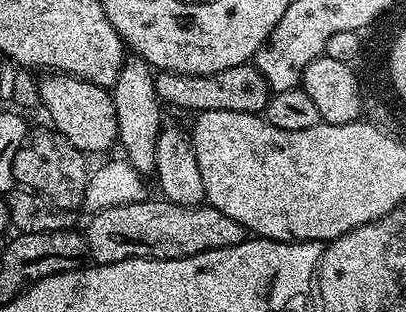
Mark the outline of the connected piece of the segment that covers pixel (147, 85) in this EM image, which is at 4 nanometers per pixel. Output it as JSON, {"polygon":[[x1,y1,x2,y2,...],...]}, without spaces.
{"polygon":[[129,53,125,57,122,72,118,72,118,80,110,87,110,93,118,120,116,137,119,149,124,149,123,157,141,175,151,175,156,168,156,141,162,129,162,103,158,96,154,67,142,55]]}

